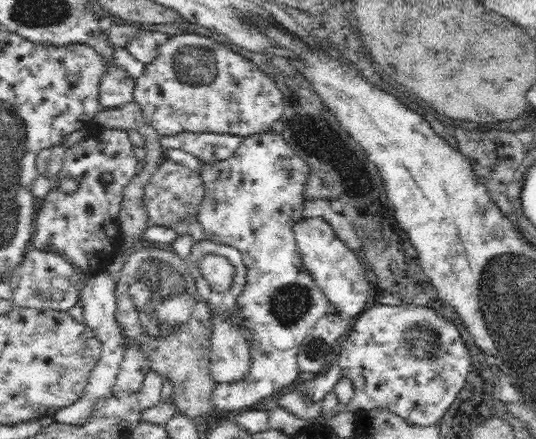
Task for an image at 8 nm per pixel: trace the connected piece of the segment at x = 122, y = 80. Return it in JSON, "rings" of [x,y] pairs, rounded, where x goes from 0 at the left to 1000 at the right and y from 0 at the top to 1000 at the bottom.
{"rings":[[[209,141],[203,148],[207,148],[207,164],[203,164],[201,173],[196,173],[196,182],[188,191],[188,210],[185,210],[187,237],[196,248],[222,246],[248,228],[250,180],[241,178],[241,173],[224,159],[213,159]]]}

